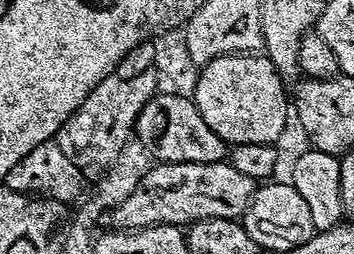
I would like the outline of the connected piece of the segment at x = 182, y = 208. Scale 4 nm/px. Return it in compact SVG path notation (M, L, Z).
M228 161L220 163L163 163L154 162L144 177L135 185L135 193L121 202L120 207L112 208L112 226L117 229L138 227L164 227L166 225L192 225L202 219L240 220L257 192L258 184L251 177L239 173Z

